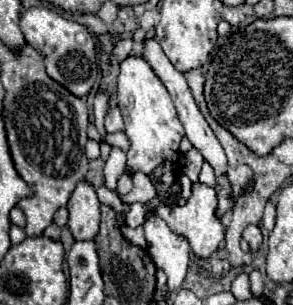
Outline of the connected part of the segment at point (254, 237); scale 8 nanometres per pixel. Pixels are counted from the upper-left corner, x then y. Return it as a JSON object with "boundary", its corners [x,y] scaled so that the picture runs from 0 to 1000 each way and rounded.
{"boundary":[[[870,734],[843,741],[843,748],[829,754],[829,780],[850,793],[857,826],[870,826],[870,820],[891,807],[891,787],[898,787],[898,774],[891,774],[891,748],[870,741]]]}

